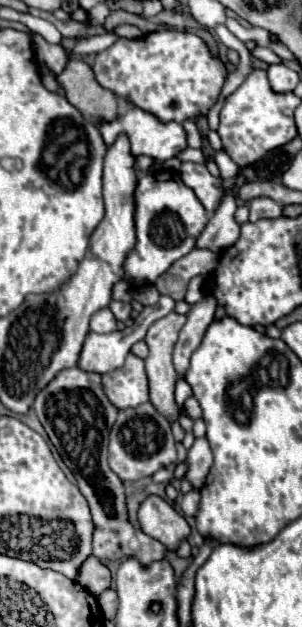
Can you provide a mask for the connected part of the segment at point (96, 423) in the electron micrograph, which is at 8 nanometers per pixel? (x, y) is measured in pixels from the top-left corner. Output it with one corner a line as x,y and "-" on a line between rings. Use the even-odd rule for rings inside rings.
80,368
62,370
46,388
42,388
32,404
40,424
44,426
50,442
56,446
64,464
78,480
78,488
90,504
94,520
94,556
98,560
116,560
122,556
138,558
142,566
162,560
166,548
144,534
134,530
126,520
126,498
120,478
108,468
108,434
116,422
118,410
104,396
100,376
82,372

